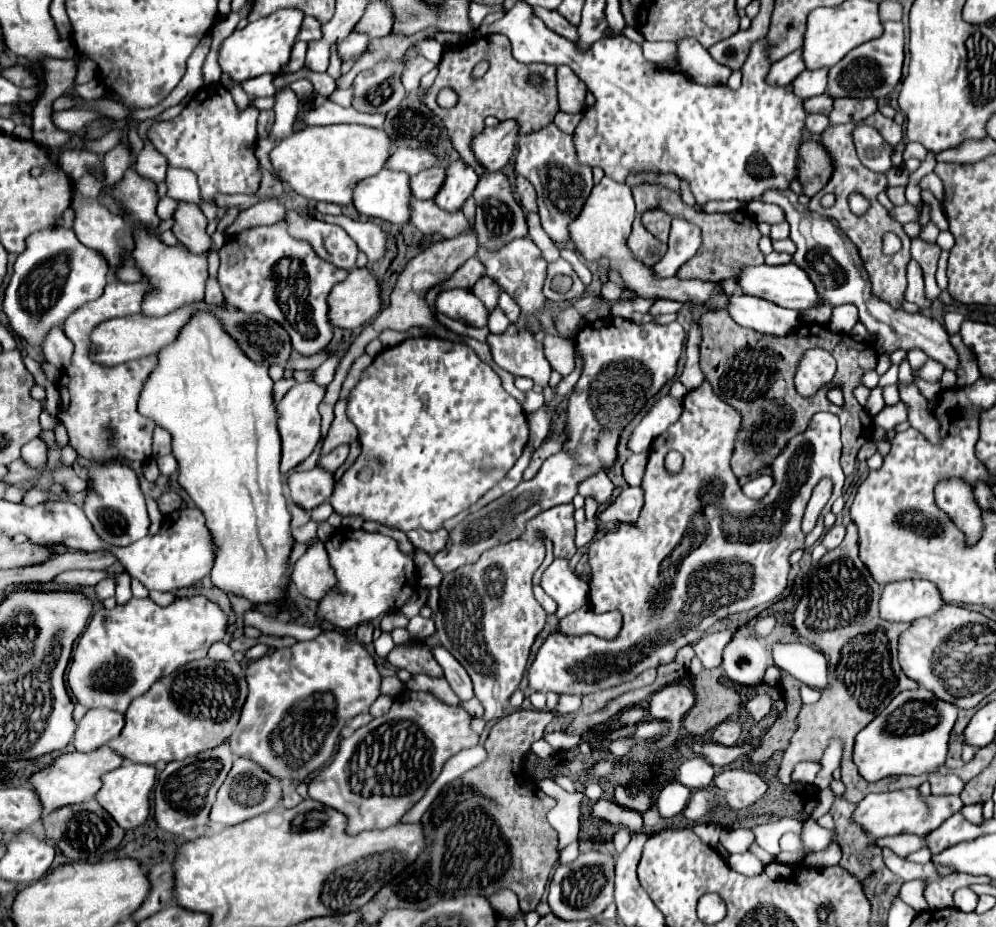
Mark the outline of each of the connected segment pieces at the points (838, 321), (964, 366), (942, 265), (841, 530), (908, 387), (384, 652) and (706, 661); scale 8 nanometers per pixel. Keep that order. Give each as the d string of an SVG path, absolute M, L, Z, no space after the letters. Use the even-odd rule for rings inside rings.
M842 304L842 306L836 306L832 312L830 330L848 334L856 322L858 322L858 310L852 304Z
M950 334L950 342L952 342L952 346L958 350L958 354L962 356L962 358L960 358L960 366L956 371L956 387L961 388L974 384L974 382L980 378L980 372L978 372L978 366L976 366L976 362L974 362L972 350L968 350L968 348L962 344L960 334Z
M941 251L937 263L936 280L938 280L938 286L940 286L942 290L946 288L946 280L948 280L946 275L948 258L949 258L949 252Z
M834 524L834 526L826 532L826 536L822 538L822 544L824 544L828 550L832 550L832 548L836 548L836 546L844 540L844 536L846 536L846 526L844 526L844 524Z
M898 382L898 390L900 390L900 400L908 408L910 426L916 428L918 432L922 432L930 442L938 442L938 422L934 420L930 408L928 408L928 400L920 394L918 386L914 382L910 382L910 384Z
M382 632L382 636L378 640L374 640L374 650L376 650L376 654L380 658L386 658L392 648L394 648L394 642L392 642L392 636L390 634L384 634Z
M722 628L722 630L714 632L714 634L704 636L694 646L694 652L696 652L696 656L702 660L702 664L706 668L716 668L716 666L720 666L720 662L722 662L722 650L732 640L732 636L734 636L732 628Z

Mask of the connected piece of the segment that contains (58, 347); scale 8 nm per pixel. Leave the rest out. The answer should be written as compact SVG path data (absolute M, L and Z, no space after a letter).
M54 328L44 342L44 354L50 364L54 364L58 370L66 370L70 366L70 360L74 356L74 344L66 338L66 334L60 328Z

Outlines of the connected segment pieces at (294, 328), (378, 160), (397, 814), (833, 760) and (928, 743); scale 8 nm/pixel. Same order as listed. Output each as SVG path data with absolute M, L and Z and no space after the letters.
M284 222L272 226L258 226L244 230L242 234L232 236L220 250L220 268L218 268L218 282L224 292L224 300L230 306L236 306L244 312L262 312L268 318L282 324L282 328L290 334L292 346L302 356L314 356L322 348L326 348L334 336L334 326L328 320L328 294L332 292L334 284L346 280L348 272L344 268L334 268L334 264L320 260L310 244L294 240Z
M358 124L336 126L306 126L296 134L280 140L270 152L270 162L278 176L288 182L292 190L314 200L334 202L338 206L352 204L358 182L378 174L390 158L392 138L380 128Z
M404 690L394 698L388 714L374 718L370 724L358 728L352 736L342 738L336 758L308 784L308 796L348 816L348 832L384 830L402 820L402 816L424 796L428 786L438 778L444 762L456 752L476 746L480 736L470 730L470 714L462 706L448 706L430 692Z
M832 738L830 744L826 746L826 750L824 750L824 756L822 756L822 770L820 770L818 778L814 780L814 784L818 788L826 788L830 784L832 772L840 766L840 758L842 758L842 740Z
M926 688L900 692L884 712L880 712L858 736L854 744L854 762L868 782L900 774L928 774L932 794L960 794L964 782L958 776L942 776L936 772L946 762L950 732L956 724L960 708L938 700Z

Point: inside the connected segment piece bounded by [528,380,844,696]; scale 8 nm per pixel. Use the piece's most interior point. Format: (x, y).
(688, 557)

